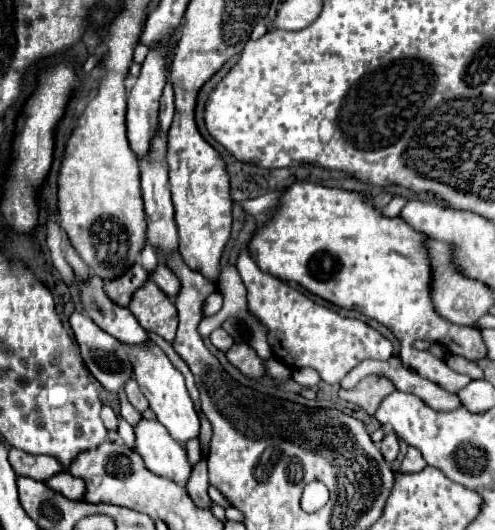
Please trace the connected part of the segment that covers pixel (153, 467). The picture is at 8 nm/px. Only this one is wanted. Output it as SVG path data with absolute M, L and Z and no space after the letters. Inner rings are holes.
M142 420L136 428L136 452L144 458L150 472L170 478L186 486L192 474L188 456L182 444L168 436L168 430L158 420Z

